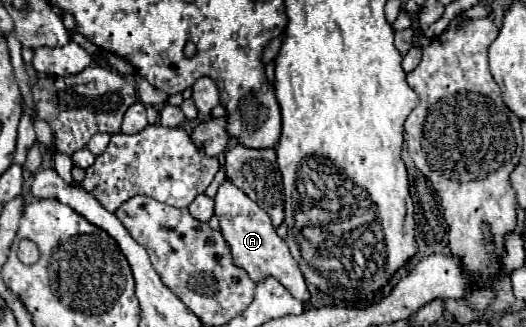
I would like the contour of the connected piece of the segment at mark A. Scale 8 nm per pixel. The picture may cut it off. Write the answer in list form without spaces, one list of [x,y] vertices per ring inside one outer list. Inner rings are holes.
[[[227,179],[219,185],[217,197],[215,197],[215,215],[219,217],[221,233],[227,241],[227,245],[231,247],[231,257],[233,257],[235,265],[239,265],[243,271],[247,271],[247,275],[255,283],[261,281],[263,277],[271,275],[295,299],[299,299],[303,303],[309,299],[309,291],[307,291],[305,279],[301,275],[299,263],[291,257],[287,243],[277,235],[267,213],[263,213],[263,209],[259,209],[259,205],[255,205],[255,201],[251,201],[241,189],[235,189],[235,185],[231,185],[231,181],[227,181]]]

